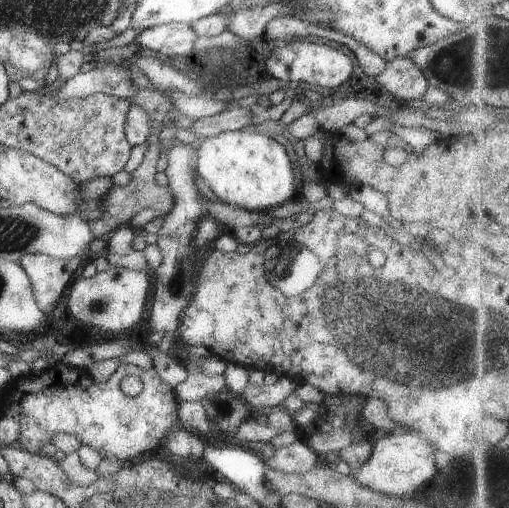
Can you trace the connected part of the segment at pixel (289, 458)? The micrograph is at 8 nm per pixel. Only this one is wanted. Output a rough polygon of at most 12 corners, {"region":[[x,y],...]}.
{"region":[[294,441],[263,460],[267,468],[303,473],[316,465],[305,441]]}

